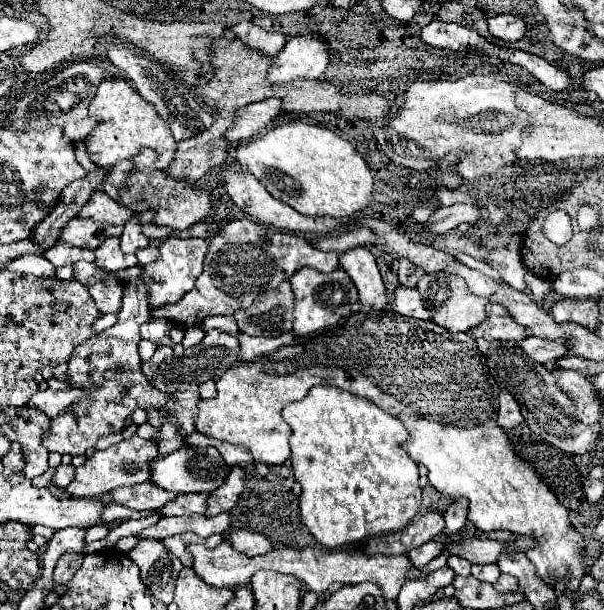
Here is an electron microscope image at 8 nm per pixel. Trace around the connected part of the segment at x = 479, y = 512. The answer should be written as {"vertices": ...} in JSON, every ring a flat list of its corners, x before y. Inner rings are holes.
{"vertices":[[370,309,368,313,354,313,336,329,324,331,306,343,280,347,278,351,238,367,230,367,216,383,218,395,214,399,200,399,196,431,232,443,246,445,254,459,260,459,268,465,282,465,290,459,292,451,288,439,292,435,290,425,282,419,282,409,286,403,300,401,316,385,334,385,350,391,352,395,364,397,384,409,388,415,398,417,410,439,406,441,406,451,414,457,416,463,428,467,430,485,448,495,450,499,466,497,470,501,468,519,472,525,482,531,506,529,514,535,532,537,534,547,526,551,528,559,534,563,536,573,542,581,554,581,550,587,570,577,564,585,564,593,572,593,580,587,582,577,588,575,586,563,586,543,584,537,572,529,568,519,568,509,560,505,556,495,546,487,542,477,534,467,526,465,516,453,504,433,496,423,498,409,498,383,486,367,486,357,476,345,476,339,468,333,446,333,440,325,432,321,420,321,410,317,398,317,392,309]]}

